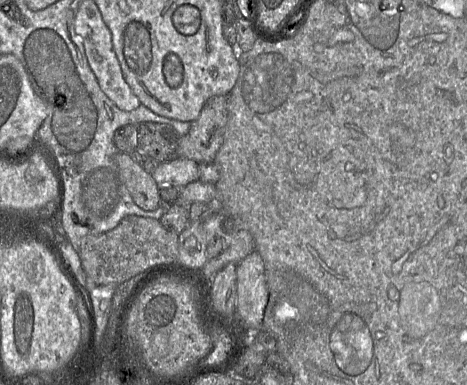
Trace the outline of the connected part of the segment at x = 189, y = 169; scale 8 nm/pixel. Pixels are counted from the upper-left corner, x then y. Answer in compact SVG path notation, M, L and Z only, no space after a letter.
M177 157L170 162L159 163L152 174L158 185L172 185L184 188L199 180L198 163L194 160Z

